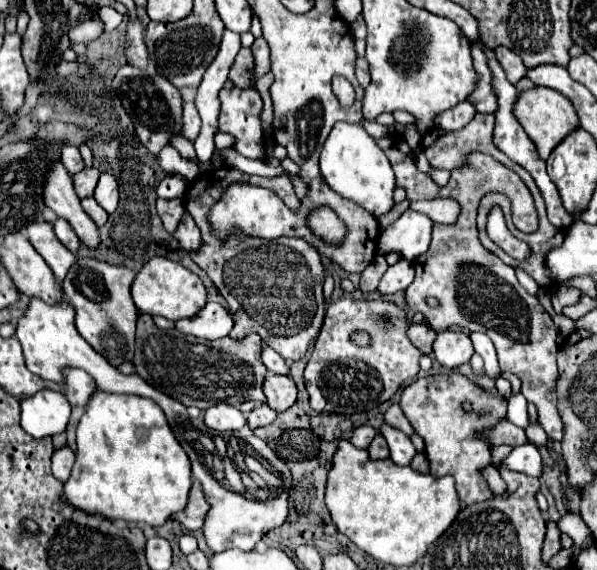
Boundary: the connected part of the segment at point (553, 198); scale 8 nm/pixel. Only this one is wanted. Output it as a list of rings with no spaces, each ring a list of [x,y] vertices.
[[[483,46],[483,50],[487,50],[487,58],[489,58],[489,62],[491,62],[491,72],[493,72],[493,78],[495,78],[495,92],[499,92],[499,110],[495,112],[495,118],[497,118],[497,124],[495,124],[495,146],[497,146],[501,152],[505,152],[511,160],[515,160],[519,166],[523,166],[523,168],[533,176],[533,180],[537,182],[537,186],[539,186],[539,190],[541,190],[541,196],[543,196],[543,200],[545,200],[549,222],[551,222],[553,226],[557,226],[557,228],[567,228],[567,226],[571,226],[573,216],[569,216],[569,214],[563,210],[563,202],[559,202],[559,192],[555,190],[555,184],[551,182],[549,174],[545,172],[545,162],[539,158],[533,140],[527,138],[523,126],[519,124],[519,120],[517,120],[515,114],[513,114],[513,106],[515,106],[515,102],[517,102],[519,92],[517,92],[517,88],[507,80],[507,76],[505,76],[505,72],[501,70],[497,58],[493,56],[493,50],[489,50],[489,48],[485,48],[485,46]]]

